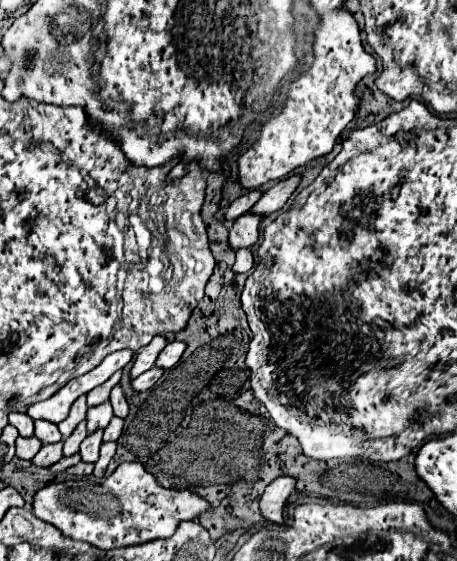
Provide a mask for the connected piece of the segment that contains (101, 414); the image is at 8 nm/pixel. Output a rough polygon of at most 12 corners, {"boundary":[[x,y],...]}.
{"boundary":[[102,402],[88,408],[88,432],[106,428],[112,404]]}

